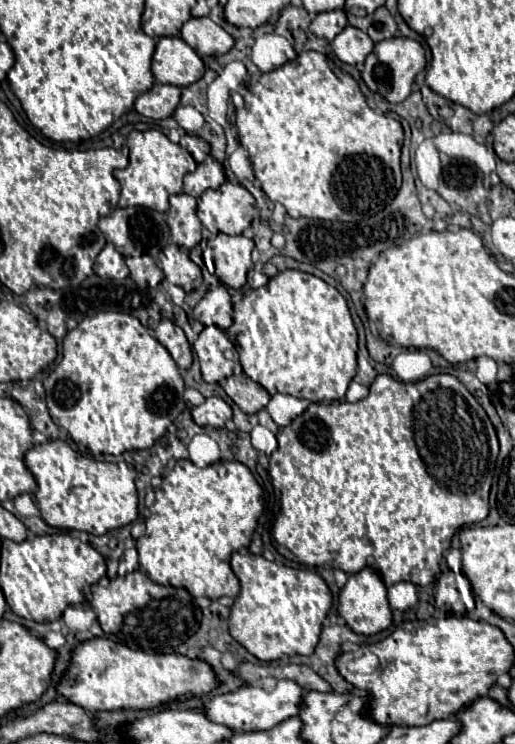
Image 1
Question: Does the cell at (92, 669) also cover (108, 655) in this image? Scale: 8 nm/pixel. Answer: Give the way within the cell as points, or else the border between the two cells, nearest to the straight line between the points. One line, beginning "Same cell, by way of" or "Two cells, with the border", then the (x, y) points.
Same cell, by way of (95, 658)

